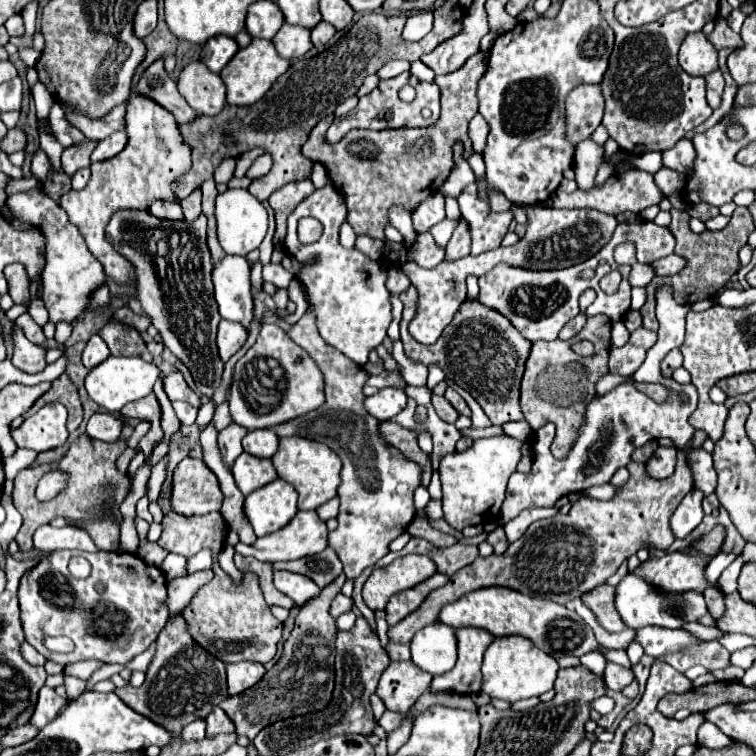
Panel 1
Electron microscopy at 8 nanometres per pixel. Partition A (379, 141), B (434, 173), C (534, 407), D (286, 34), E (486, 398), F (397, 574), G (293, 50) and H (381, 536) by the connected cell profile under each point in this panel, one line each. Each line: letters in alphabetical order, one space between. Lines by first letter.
A B
C
D G
E
F
H

